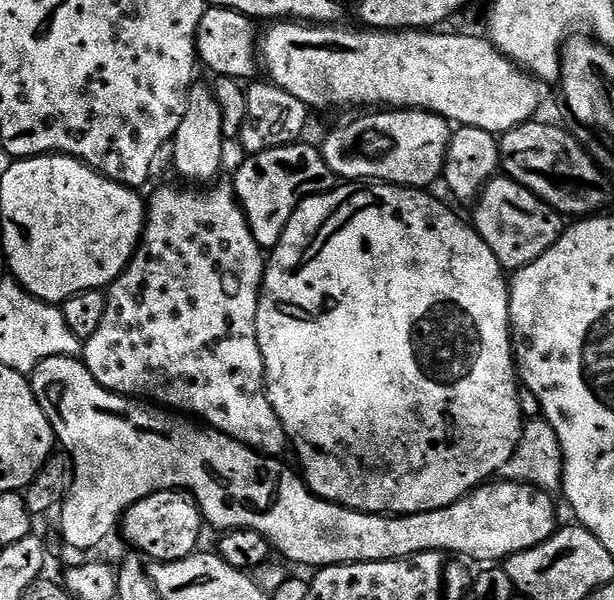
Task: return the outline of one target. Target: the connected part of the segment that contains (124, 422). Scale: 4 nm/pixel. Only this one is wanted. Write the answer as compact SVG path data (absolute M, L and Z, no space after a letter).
M55 356L43 360L33 369L31 385L35 400L39 400L43 412L53 423L56 441L65 445L64 453L71 463L71 477L60 499L59 511L61 510L61 538L73 550L95 549L116 526L118 529L119 521L130 506L157 490L188 492L201 509L201 517L208 525L210 522L220 532L259 532L276 553L278 550L283 557L290 558L301 566L313 566L312 568L343 566L351 562L382 562L428 550L485 562L481 564L497 564L512 554L543 544L543 540L547 540L559 526L557 510L546 491L538 490L527 482L508 480L493 480L482 484L458 502L452 502L442 510L422 514L386 516L347 510L336 502L325 502L311 493L304 481L294 471L293 475L291 471L285 470L284 464L276 457L258 454L239 440L208 425L198 424L192 417L182 416L168 408L154 408L130 400L124 394L112 394L93 379L80 357Z

